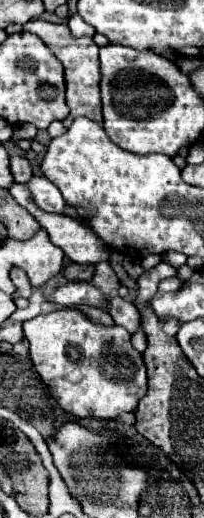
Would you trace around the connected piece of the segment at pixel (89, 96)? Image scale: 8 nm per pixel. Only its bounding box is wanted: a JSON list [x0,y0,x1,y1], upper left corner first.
[23,19,103,127]

